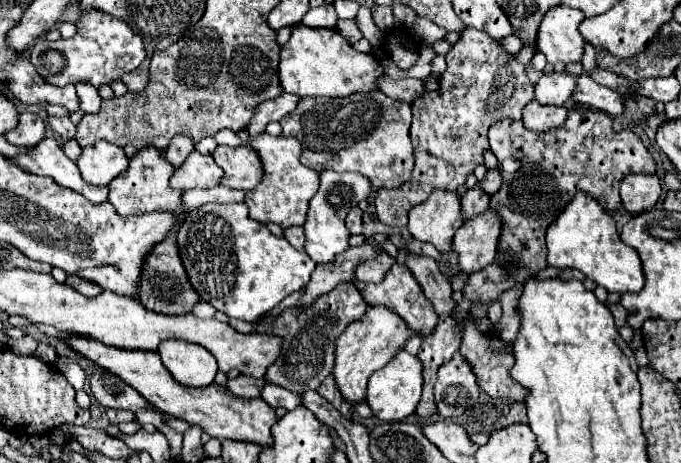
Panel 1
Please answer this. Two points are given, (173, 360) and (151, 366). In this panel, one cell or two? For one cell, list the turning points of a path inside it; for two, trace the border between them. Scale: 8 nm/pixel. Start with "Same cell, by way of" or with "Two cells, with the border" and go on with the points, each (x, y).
Two cells, with the border (157, 351), (163, 365), (168, 369), (168, 374), (171, 374), (176, 382), (182, 383), (187, 387), (203, 387)

